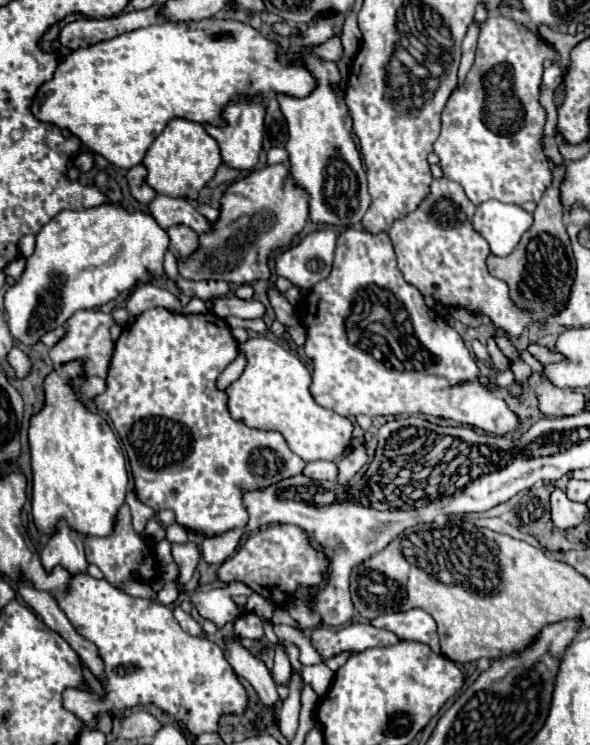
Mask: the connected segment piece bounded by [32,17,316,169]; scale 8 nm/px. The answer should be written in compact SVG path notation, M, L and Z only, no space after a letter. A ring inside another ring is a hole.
M200 19L200 21L166 21L130 33L122 33L112 41L102 41L88 49L76 49L64 57L50 81L36 93L32 113L36 119L68 129L86 147L106 157L120 169L132 169L142 163L148 147L164 131L168 121L182 117L200 125L212 123L224 127L222 111L230 101L240 97L262 97L270 93L308 97L316 89L316 77L302 65L290 63L280 45L252 25L234 19Z

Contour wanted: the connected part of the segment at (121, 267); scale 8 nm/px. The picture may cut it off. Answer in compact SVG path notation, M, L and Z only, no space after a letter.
M114 203L100 205L84 211L60 211L48 225L36 235L36 249L26 257L26 269L16 285L8 287L4 295L4 309L8 313L8 325L14 339L32 347L40 337L60 325L64 325L78 309L94 309L122 291L130 291L140 281L164 275L164 254L168 249L168 233L156 225L152 215L142 211L128 213Z

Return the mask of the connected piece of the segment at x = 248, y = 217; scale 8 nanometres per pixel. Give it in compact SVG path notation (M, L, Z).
M288 163L268 165L232 183L220 199L220 217L212 221L210 233L198 235L198 249L178 261L184 279L224 279L244 285L270 279L268 257L278 247L290 245L308 221L308 193L292 185Z

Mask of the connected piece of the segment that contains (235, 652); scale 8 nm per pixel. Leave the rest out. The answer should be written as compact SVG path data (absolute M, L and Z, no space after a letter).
M228 639L228 641L226 641L226 647L228 647L228 651L230 651L228 661L230 661L232 669L234 669L240 677L248 679L250 685L254 687L254 691L258 693L260 703L272 709L272 707L278 703L280 697L278 697L278 693L276 693L276 685L274 685L274 681L272 681L266 665L260 661L260 657L250 655L250 653L238 643L238 639Z

